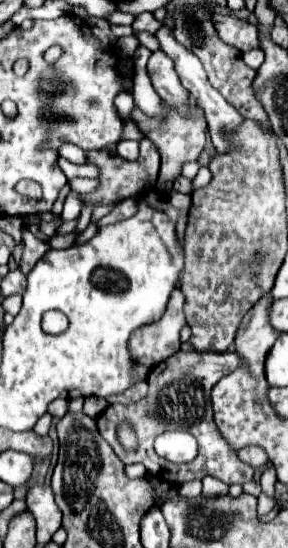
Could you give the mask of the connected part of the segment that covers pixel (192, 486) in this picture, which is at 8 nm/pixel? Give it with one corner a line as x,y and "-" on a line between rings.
192,480
179,486
178,493
187,498
195,498
201,494
202,481

